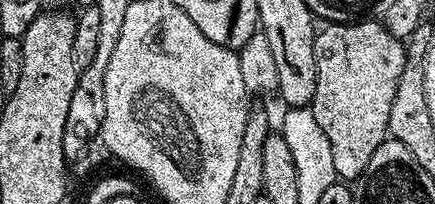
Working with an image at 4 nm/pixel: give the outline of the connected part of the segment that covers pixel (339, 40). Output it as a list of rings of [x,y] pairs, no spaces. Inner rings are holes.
[[[357,20],[337,24],[326,23],[315,37],[315,94],[311,109],[320,129],[331,146],[335,174],[345,182],[356,181],[367,170],[371,154],[379,150],[381,143],[389,136],[391,102],[405,65],[406,45],[385,29],[384,23],[373,20]]]

